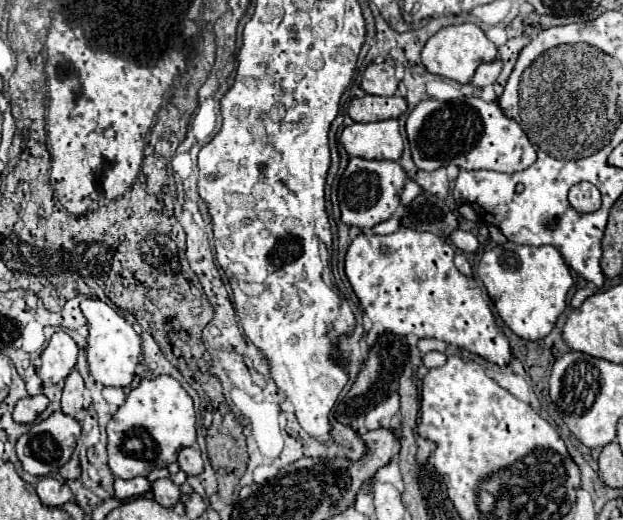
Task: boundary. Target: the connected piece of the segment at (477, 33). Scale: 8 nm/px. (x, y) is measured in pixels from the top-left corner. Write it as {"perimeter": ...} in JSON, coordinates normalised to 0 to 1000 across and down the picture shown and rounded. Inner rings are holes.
{"perimeter":[[[740,44],[705,56],[695,71],[689,71],[689,79],[676,98],[676,117],[689,140],[734,160],[753,160],[762,133],[778,117],[791,117],[795,110],[798,110],[798,90],[778,71],[775,56],[766,52],[762,44]]]}

